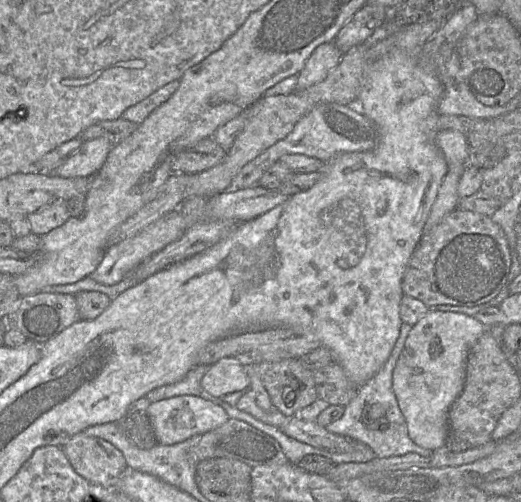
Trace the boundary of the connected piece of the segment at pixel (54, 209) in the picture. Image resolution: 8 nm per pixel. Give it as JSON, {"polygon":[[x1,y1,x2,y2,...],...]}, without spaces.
{"polygon":[[56,199,26,217,30,224,31,233,43,236,68,220,70,217,68,201]]}

